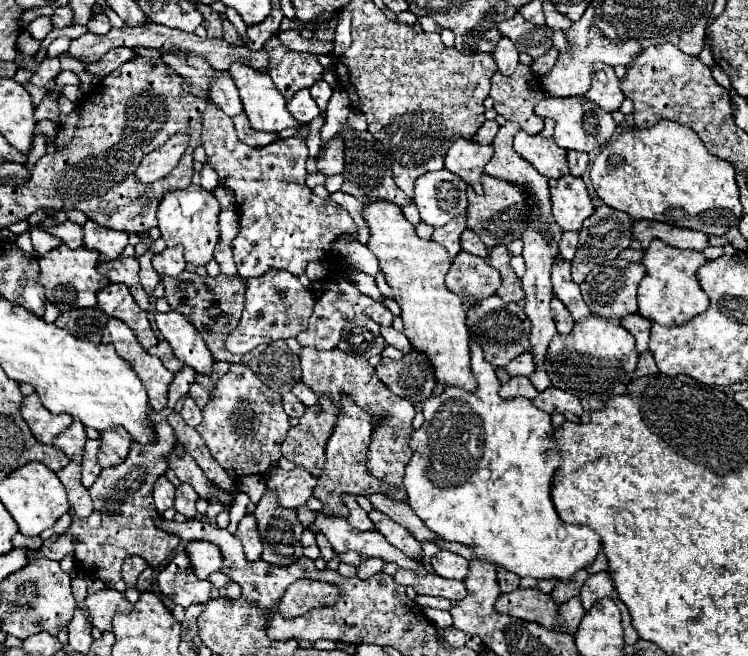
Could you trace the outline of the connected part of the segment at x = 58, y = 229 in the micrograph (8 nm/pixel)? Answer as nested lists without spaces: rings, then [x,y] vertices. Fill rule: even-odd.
[[[65,221],[65,223],[57,223],[53,227],[47,229],[51,235],[59,237],[69,249],[79,249],[83,247],[83,227],[73,223],[73,221]]]

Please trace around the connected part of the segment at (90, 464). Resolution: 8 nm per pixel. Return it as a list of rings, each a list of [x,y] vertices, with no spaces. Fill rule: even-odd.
[[[89,439],[83,447],[83,463],[81,463],[81,483],[85,489],[89,489],[93,485],[93,481],[97,479],[99,471],[101,471],[101,465],[97,461],[97,451],[99,449],[99,441],[97,439]]]

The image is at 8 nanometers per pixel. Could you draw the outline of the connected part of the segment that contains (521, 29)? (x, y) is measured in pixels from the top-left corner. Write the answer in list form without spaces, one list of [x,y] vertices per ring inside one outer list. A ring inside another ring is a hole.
[[[515,13],[511,19],[501,21],[497,25],[497,29],[499,29],[499,33],[503,37],[511,39],[521,53],[527,53],[533,59],[543,55],[551,47],[553,31],[549,27],[545,27],[545,25],[543,27],[531,25],[529,21],[525,21],[521,17],[521,13]]]

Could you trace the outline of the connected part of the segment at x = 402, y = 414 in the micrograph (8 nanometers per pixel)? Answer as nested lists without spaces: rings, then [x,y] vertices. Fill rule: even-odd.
[[[301,347],[299,353],[301,359],[301,371],[303,377],[301,381],[317,395],[325,395],[331,399],[331,403],[341,409],[341,397],[347,395],[351,397],[359,407],[367,409],[367,413],[371,413],[375,427],[373,427],[373,435],[371,435],[371,445],[369,445],[369,453],[367,453],[367,473],[377,477],[377,479],[385,479],[387,485],[391,485],[393,489],[397,489],[399,493],[385,493],[389,499],[405,503],[407,501],[407,493],[403,487],[403,469],[407,465],[407,461],[411,459],[411,447],[409,447],[409,439],[413,433],[411,421],[415,417],[415,409],[413,403],[407,399],[401,399],[397,395],[393,395],[377,377],[375,369],[359,357],[351,357],[339,349],[331,349],[331,351],[317,351],[311,347]]]

